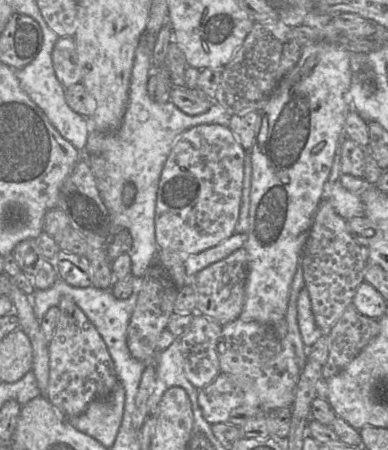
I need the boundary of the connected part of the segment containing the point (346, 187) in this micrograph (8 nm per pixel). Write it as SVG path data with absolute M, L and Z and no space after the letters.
M341 174L339 180L332 183L328 201L345 220L364 216L364 205L358 193L365 187L364 178Z

